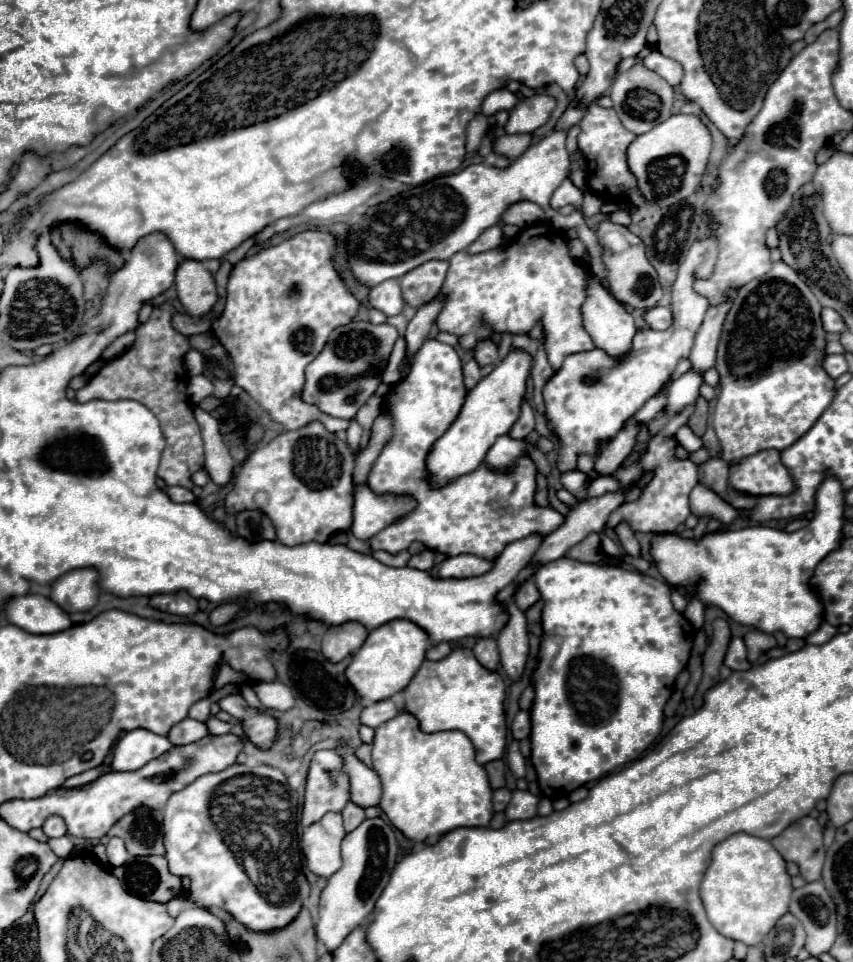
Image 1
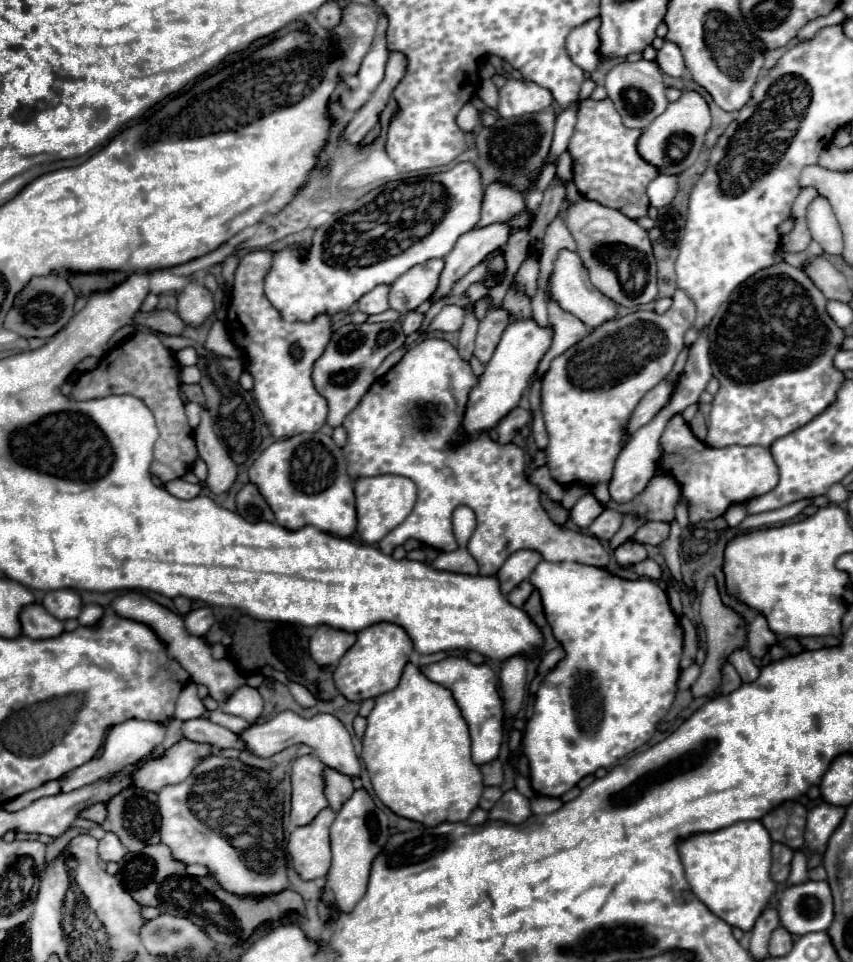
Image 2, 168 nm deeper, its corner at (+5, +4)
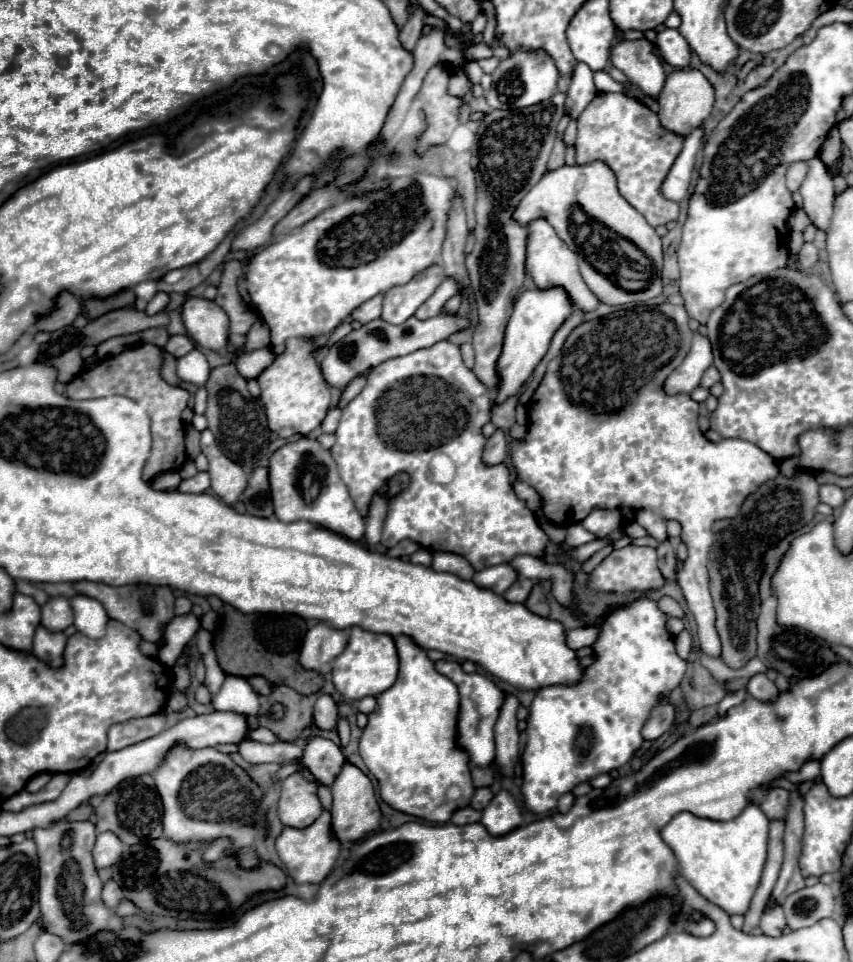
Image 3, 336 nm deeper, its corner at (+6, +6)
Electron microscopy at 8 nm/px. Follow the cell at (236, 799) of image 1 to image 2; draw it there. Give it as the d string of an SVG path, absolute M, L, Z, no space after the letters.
M209 756L203 762L199 762L195 766L195 770L191 772L191 776L187 780L183 780L181 784L173 784L173 786L165 786L159 792L159 814L160 837L163 844L167 844L171 848L171 854L175 856L175 860L183 862L183 864L201 864L209 870L209 876L225 890L231 892L235 896L271 896L271 892L283 892L283 888L289 888L289 878L287 878L287 858L285 858L285 850L283 850L283 788L279 784L279 780L275 780L267 770L261 768L253 768L243 764L241 760L231 760L231 758L223 758L223 756Z

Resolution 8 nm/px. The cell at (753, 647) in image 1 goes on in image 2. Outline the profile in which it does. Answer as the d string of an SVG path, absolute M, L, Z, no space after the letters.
M759 614L751 624L747 632L747 650L755 658L763 658L763 654L769 650L771 644L777 642L777 634L773 634L765 622L765 618Z

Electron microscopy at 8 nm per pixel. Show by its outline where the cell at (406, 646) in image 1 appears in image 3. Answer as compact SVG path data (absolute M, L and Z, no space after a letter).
M362 628L348 630L348 644L344 652L334 658L332 682L346 700L362 700L366 696L378 696L388 690L398 676L398 654L394 638L388 634L374 634Z

